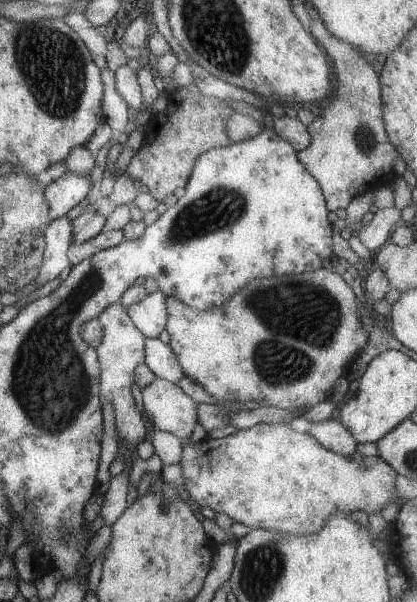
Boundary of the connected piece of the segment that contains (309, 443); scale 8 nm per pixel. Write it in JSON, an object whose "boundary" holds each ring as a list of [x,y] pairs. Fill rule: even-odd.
{"boundary":[[[259,423],[255,426],[239,430],[237,433],[224,438],[214,439],[205,437],[200,443],[194,444],[189,444],[189,440],[186,439],[183,442],[181,466],[185,487],[197,507],[206,506],[214,509],[215,513],[227,513],[234,520],[234,523],[238,522],[250,526],[252,530],[262,528],[274,533],[283,534],[288,532],[296,536],[306,536],[306,533],[318,533],[325,526],[326,519],[333,514],[351,514],[353,511],[365,511],[368,515],[380,514],[399,495],[395,486],[399,473],[385,459],[382,459],[380,456],[365,456],[358,451],[349,456],[343,456],[335,451],[326,449],[308,432],[298,432],[288,424],[272,425]]]}

